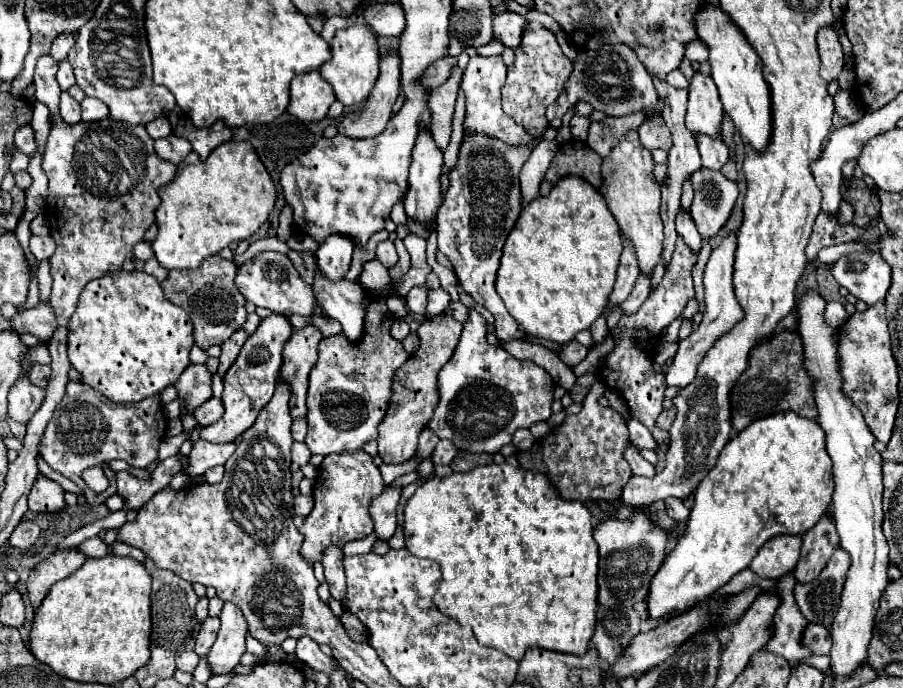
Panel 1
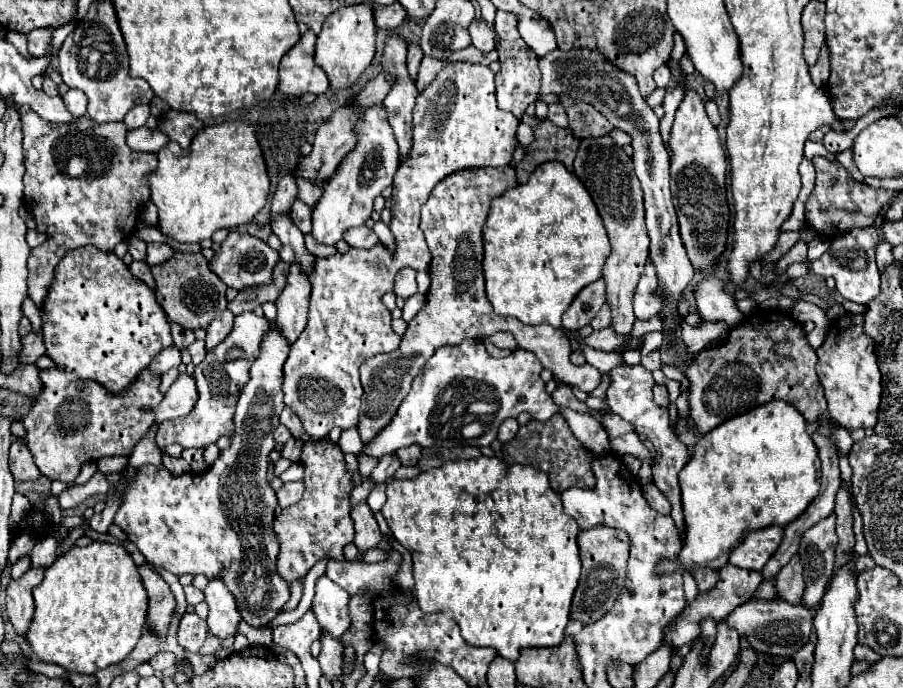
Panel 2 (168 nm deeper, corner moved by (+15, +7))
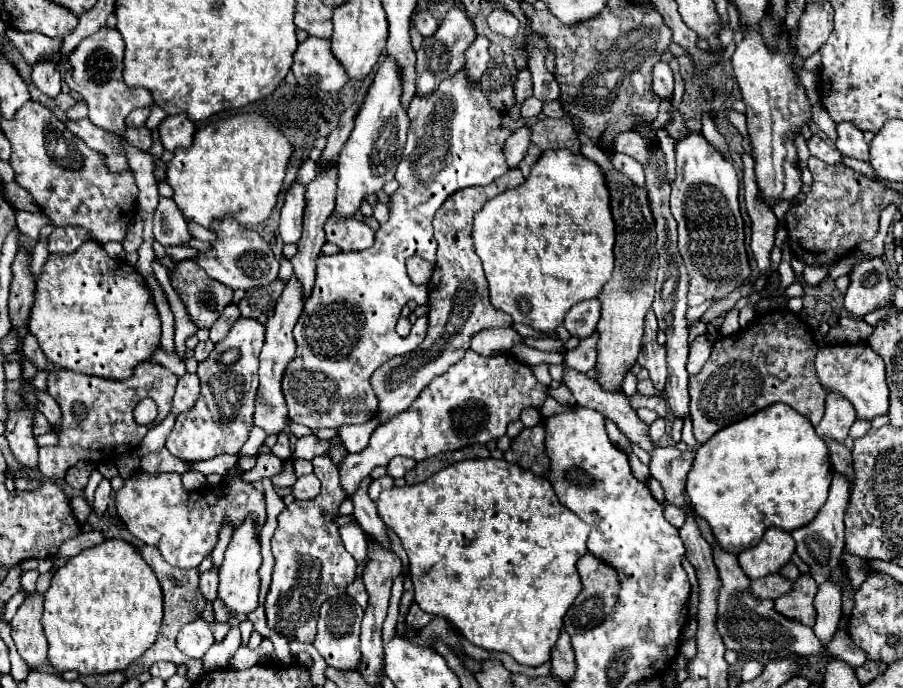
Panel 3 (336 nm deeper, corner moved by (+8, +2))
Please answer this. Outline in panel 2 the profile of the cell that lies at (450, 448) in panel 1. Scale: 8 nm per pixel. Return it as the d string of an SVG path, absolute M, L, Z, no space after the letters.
M409 446L409 448L401 448L395 452L395 456L401 460L401 466L415 466L419 456L421 456L421 448L419 446Z

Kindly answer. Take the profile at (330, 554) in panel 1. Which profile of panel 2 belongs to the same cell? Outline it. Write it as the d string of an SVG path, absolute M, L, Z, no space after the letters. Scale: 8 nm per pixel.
M321 576L315 586L315 600L313 600L313 612L321 626L321 634L329 634L335 640L339 640L351 626L349 618L349 594L341 590L335 582L331 582L327 576Z

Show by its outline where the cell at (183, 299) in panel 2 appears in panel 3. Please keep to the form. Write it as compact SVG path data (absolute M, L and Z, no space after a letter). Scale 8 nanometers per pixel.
M194 259L176 263L176 271L170 271L170 283L184 301L190 321L200 329L210 329L224 307L232 303L232 289L210 279Z

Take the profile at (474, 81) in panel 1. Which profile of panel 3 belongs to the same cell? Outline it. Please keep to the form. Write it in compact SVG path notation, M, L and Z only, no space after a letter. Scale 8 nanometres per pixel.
M456 71L450 79L444 79L440 87L426 97L416 95L408 109L410 131L402 161L396 171L400 189L392 195L390 219L376 231L376 241L366 251L320 255L316 261L316 285L304 311L294 327L294 339L298 343L296 357L288 365L282 377L282 391L288 403L288 417L294 423L310 429L338 429L350 423L366 423L378 409L378 399L370 387L370 375L384 361L414 351L425 338L428 327L427 317L418 318L412 325L408 337L396 333L396 321L402 307L408 301L426 303L428 287L418 287L408 279L406 261L410 257L422 257L436 263L436 241L432 235L432 217L436 209L458 189L472 185L490 185L494 179L508 171L504 157L504 143L514 133L510 127L502 127L502 113L488 103L488 95L480 91L478 83L468 79L468 73Z

